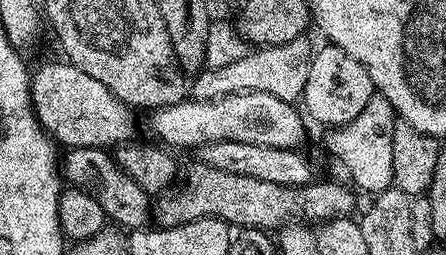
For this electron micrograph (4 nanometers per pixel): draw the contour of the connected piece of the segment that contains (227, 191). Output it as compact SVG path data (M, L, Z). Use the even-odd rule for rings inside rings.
M199 163L188 169L188 189L173 188L154 201L154 221L161 229L177 229L179 225L188 225L203 217L219 217L221 221L242 227L244 213L248 213L248 221L272 221L272 217L280 217L284 213L284 185L275 185L259 181L253 177L246 177L242 173L227 173L215 169L213 165ZM244 197L248 197L248 209L244 209ZM260 197L264 197L264 209L272 209L268 217L260 217Z

